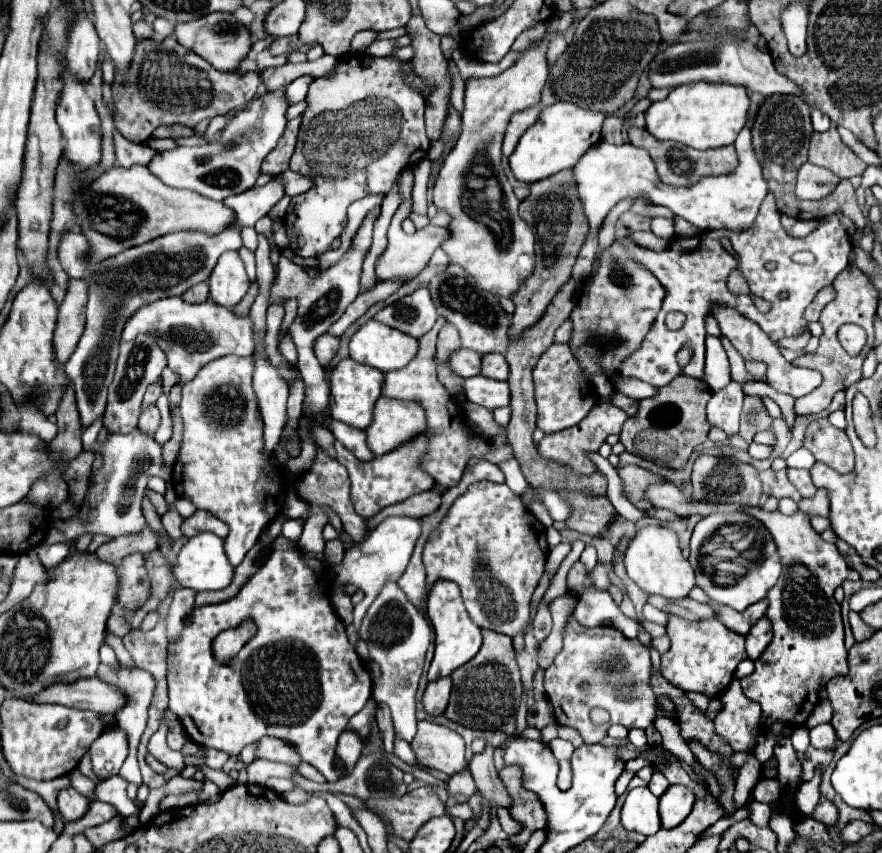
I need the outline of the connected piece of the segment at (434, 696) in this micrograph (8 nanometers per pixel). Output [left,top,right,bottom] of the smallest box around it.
[423,676,453,716]

